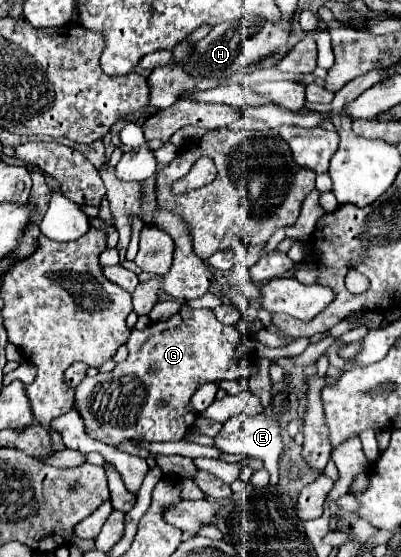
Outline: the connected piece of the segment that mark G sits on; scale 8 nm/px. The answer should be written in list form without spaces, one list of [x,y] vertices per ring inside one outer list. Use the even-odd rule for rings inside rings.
[[[183,304],[181,310],[179,310],[175,316],[171,316],[169,320],[165,320],[165,322],[153,322],[153,324],[149,324],[149,326],[147,326],[145,330],[141,330],[141,332],[133,330],[131,336],[129,336],[129,340],[127,340],[127,346],[129,346],[129,358],[127,358],[125,362],[117,364],[115,370],[111,370],[111,372],[107,372],[107,374],[97,374],[97,376],[93,376],[93,378],[85,378],[85,380],[77,386],[77,390],[75,390],[75,406],[77,406],[77,410],[81,412],[81,416],[83,416],[83,420],[85,420],[85,430],[87,430],[87,434],[89,434],[91,438],[95,438],[95,440],[99,438],[101,442],[107,442],[107,444],[112,444],[114,447],[125,440],[145,440],[145,442],[149,443],[175,442],[175,440],[181,440],[183,434],[185,434],[185,432],[195,424],[195,420],[197,420],[197,412],[191,408],[191,396],[195,394],[195,390],[197,390],[201,384],[205,384],[205,382],[221,382],[221,380],[239,380],[240,378],[250,376],[249,352],[247,352],[247,348],[245,348],[243,342],[241,342],[241,332],[239,332],[237,326],[233,326],[233,324],[231,324],[231,326],[221,324],[209,308],[197,310],[197,308],[191,308],[191,306]],[[159,400],[165,400],[165,406],[159,406]]]

